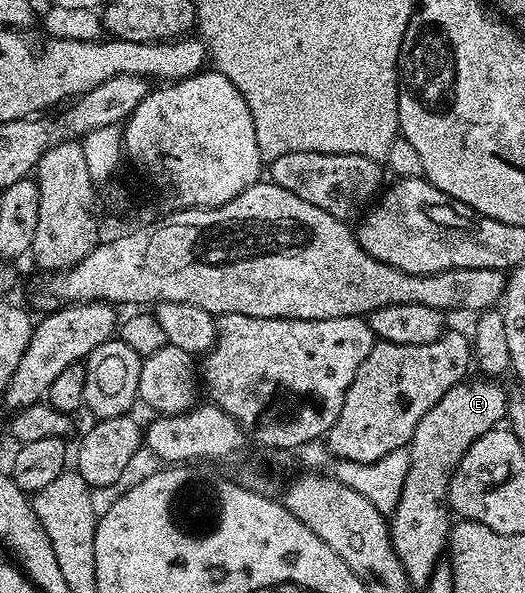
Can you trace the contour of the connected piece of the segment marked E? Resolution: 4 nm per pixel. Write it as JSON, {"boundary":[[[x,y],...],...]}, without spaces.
{"boundary":[[[467,377],[457,383],[427,415],[416,425],[408,450],[410,468],[404,481],[396,510],[389,520],[390,539],[394,543],[394,552],[403,565],[410,563],[435,564],[441,551],[447,548],[452,526],[452,512],[448,506],[448,482],[450,472],[462,459],[464,453],[484,433],[495,430],[498,423],[507,418],[508,398],[506,391],[497,383],[497,378]]]}

